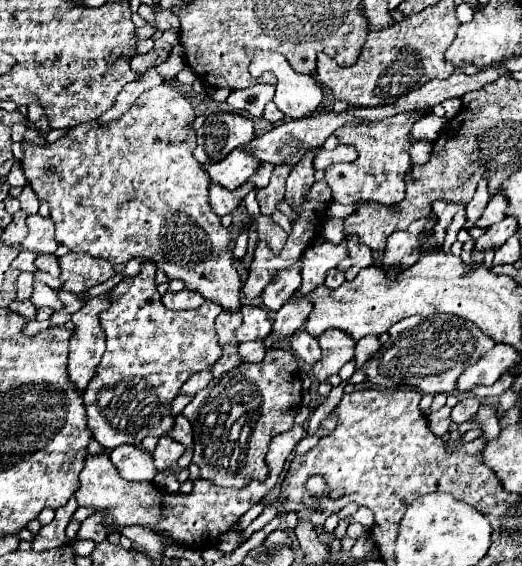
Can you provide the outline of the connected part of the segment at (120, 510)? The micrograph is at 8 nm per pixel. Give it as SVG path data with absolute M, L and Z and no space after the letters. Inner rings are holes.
M294 425L290 431L280 433L272 439L268 455L266 455L266 463L270 469L270 475L266 481L258 483L258 481L250 481L248 487L236 491L236 489L222 489L216 485L210 485L206 479L196 479L194 481L194 489L190 495L182 495L182 493L166 493L156 489L152 483L146 481L124 481L118 475L118 469L110 463L108 455L88 455L86 457L86 465L80 473L80 483L82 487L76 491L76 501L80 507L94 507L98 513L88 517L80 531L78 531L78 539L92 539L94 543L102 543L106 539L106 527L102 525L102 519L106 515L110 515L118 527L126 527L126 525L142 525L142 527L150 527L154 531L166 531L174 541L178 541L180 545L188 545L188 547L196 547L196 549L206 549L206 547L214 547L220 539L220 535L224 535L226 531L230 531L230 527L258 501L262 501L262 497L276 485L284 463L288 459L288 455L294 451L296 443L306 435L302 425Z

